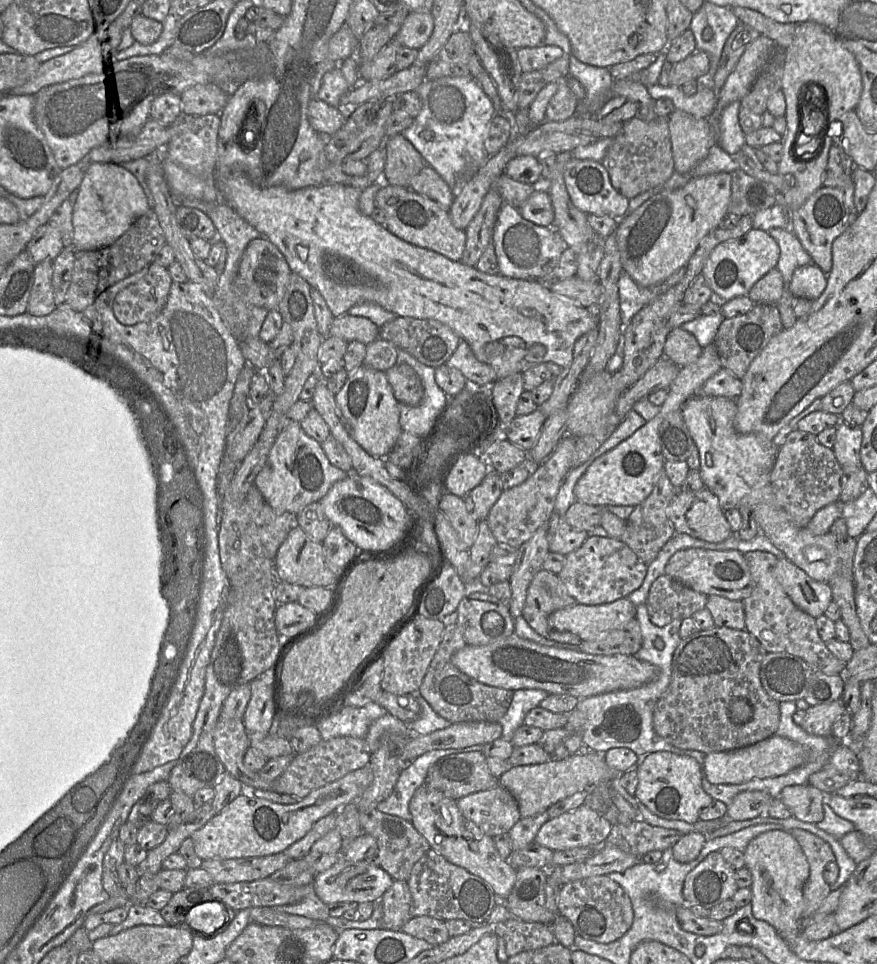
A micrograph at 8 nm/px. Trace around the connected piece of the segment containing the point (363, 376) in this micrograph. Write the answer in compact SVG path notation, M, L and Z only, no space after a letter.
M364 364L348 375L342 389L335 394L349 427L351 437L370 455L385 458L403 431L400 425L399 402L386 378L386 373Z

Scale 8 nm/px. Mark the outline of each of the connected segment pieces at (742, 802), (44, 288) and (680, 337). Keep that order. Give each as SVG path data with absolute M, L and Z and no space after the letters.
M761 791L739 793L727 807L728 820L743 821L756 817L769 817L768 810L774 798Z
M44 260L34 265L33 282L26 312L45 316L55 310L55 297L51 285L52 261Z
M680 327L669 331L664 346L664 356L679 368L696 362L701 352L702 347L692 334Z

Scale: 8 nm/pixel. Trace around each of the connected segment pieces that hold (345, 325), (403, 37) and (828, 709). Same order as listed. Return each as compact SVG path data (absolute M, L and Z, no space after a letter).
M344 314L334 317L328 335L346 342L359 341L367 346L378 338L378 326L368 318Z
M431 11L409 12L393 40L401 47L419 50L429 40L433 29Z
M842 699L810 706L805 710L805 718L800 726L809 734L833 738L832 726L845 712L846 707Z

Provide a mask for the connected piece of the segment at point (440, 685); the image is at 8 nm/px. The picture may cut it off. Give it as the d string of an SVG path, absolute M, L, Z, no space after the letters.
M457 624L447 625L418 691L435 712L451 723L468 721L499 723L512 702L513 691L483 684L457 669L452 663L452 657L466 645L460 627Z

